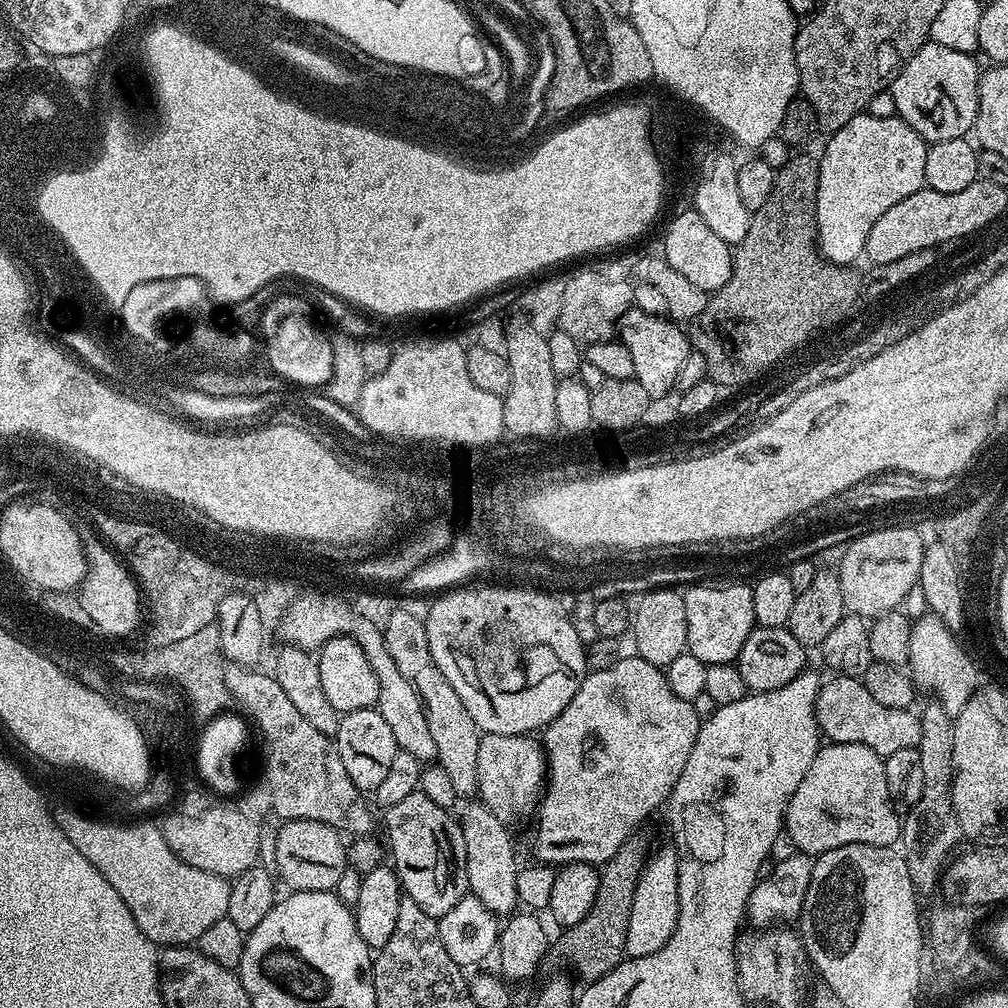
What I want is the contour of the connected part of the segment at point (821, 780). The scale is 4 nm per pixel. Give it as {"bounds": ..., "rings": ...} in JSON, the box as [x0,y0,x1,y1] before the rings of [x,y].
{"bounds":[784,743,901,858],"rings":[[[825,743],[816,753],[814,762],[810,762],[810,770],[806,770],[802,782],[798,782],[798,790],[794,790],[784,811],[784,828],[786,836],[792,839],[792,848],[811,858],[847,844],[869,844],[879,848],[895,845],[901,839],[901,825],[901,813],[892,803],[890,790],[886,787],[884,757],[870,750],[870,746],[861,744]]]}

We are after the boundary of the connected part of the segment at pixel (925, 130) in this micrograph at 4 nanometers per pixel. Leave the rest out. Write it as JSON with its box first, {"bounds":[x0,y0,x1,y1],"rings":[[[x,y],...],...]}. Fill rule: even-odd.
{"bounds":[890,42,982,142],"rings":[[[931,42],[923,44],[892,83],[890,97],[896,107],[893,108],[895,115],[905,120],[926,142],[967,137],[973,131],[980,109],[982,68],[976,65],[976,58]]]}

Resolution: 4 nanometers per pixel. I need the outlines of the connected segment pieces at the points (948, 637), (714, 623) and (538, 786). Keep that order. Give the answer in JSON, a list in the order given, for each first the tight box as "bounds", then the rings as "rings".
[{"bounds":[906,614,978,718],"rings":[[[927,614],[915,621],[910,634],[910,658],[906,665],[917,689],[929,688],[944,703],[942,712],[948,718],[954,718],[962,710],[966,702],[978,690],[976,682],[977,661],[968,656],[965,645],[945,622],[937,616]]]},{"bounds":[683,582,757,664],"rings":[[[697,582],[683,589],[686,602],[687,653],[704,664],[730,664],[742,650],[742,642],[757,627],[754,618],[752,584],[710,584]]]},{"bounds":[478,734,546,822],"rings":[[[484,734],[478,742],[479,803],[505,822],[512,822],[515,816],[533,815],[546,791],[546,753],[541,741],[532,739],[536,738],[528,734]]]}]

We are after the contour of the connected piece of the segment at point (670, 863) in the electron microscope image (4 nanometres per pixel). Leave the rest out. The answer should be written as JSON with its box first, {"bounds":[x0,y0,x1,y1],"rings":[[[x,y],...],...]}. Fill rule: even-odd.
{"bounds":[626,847,678,957],"rings":[[[675,847],[660,848],[651,853],[644,875],[634,890],[634,906],[630,910],[630,930],[626,930],[626,953],[629,957],[654,954],[666,946],[678,922],[678,862]]]}

